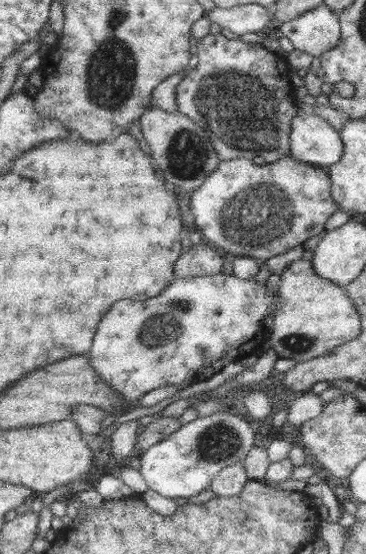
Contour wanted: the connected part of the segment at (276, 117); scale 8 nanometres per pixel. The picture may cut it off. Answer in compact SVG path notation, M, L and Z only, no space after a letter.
M226 32L217 35L208 33L194 43L198 47L198 62L196 68L188 68L188 74L183 76L175 89L177 110L208 134L220 160L262 158L262 162L274 162L290 156L291 123L299 106L291 85L289 63L261 44L234 39Z

